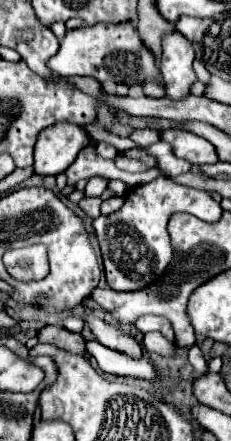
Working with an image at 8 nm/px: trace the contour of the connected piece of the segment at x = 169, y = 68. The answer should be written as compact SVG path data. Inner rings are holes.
M171 31L163 39L161 75L169 99L183 99L189 95L191 83L197 81L193 71L193 47L179 31Z

